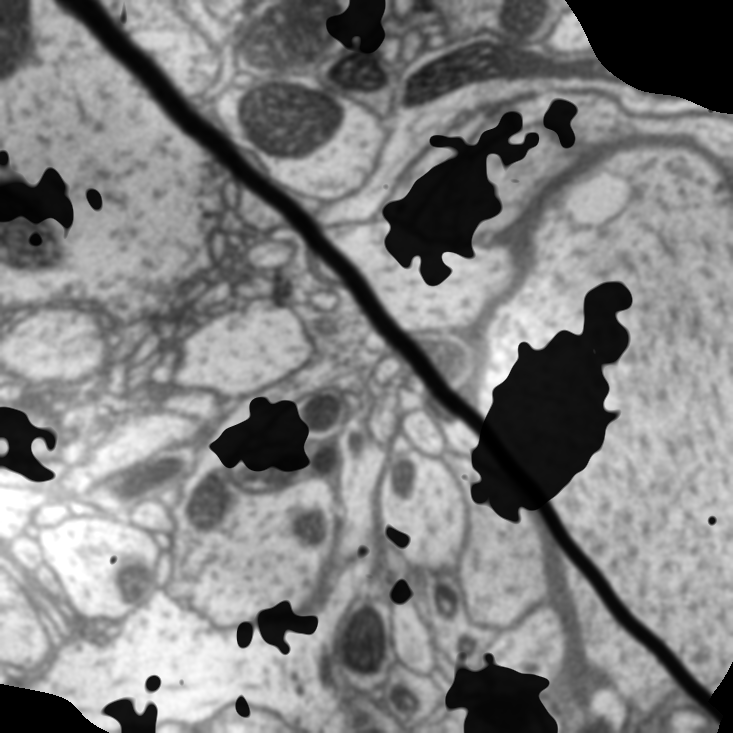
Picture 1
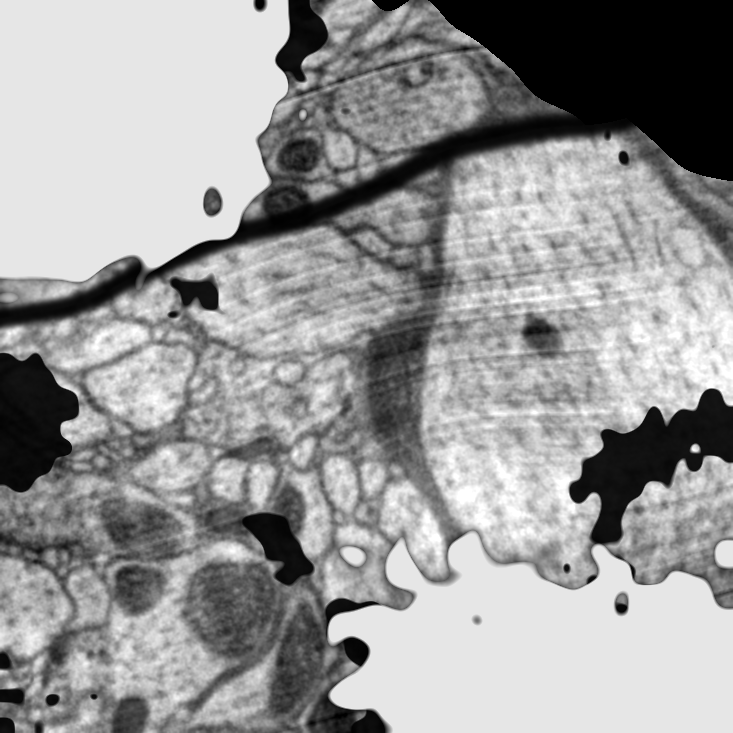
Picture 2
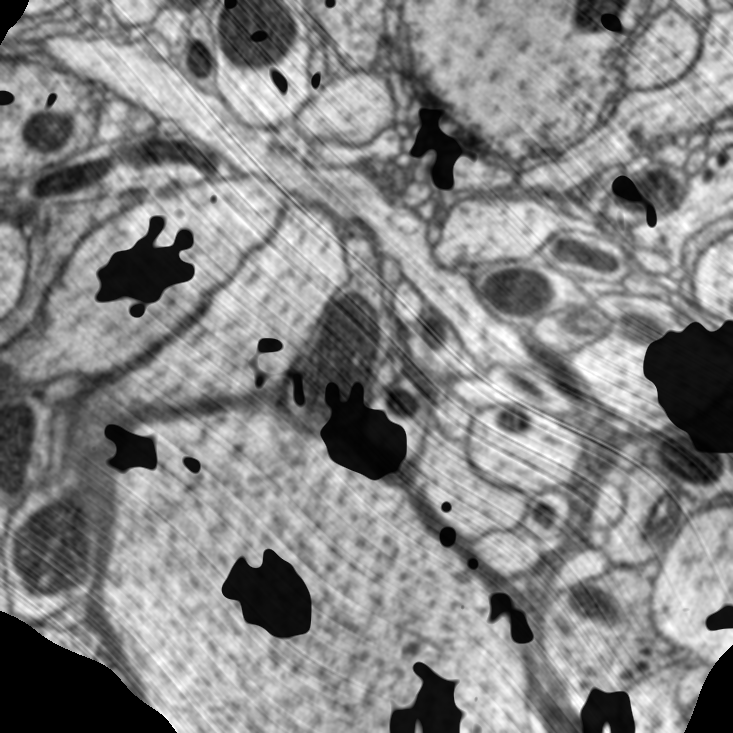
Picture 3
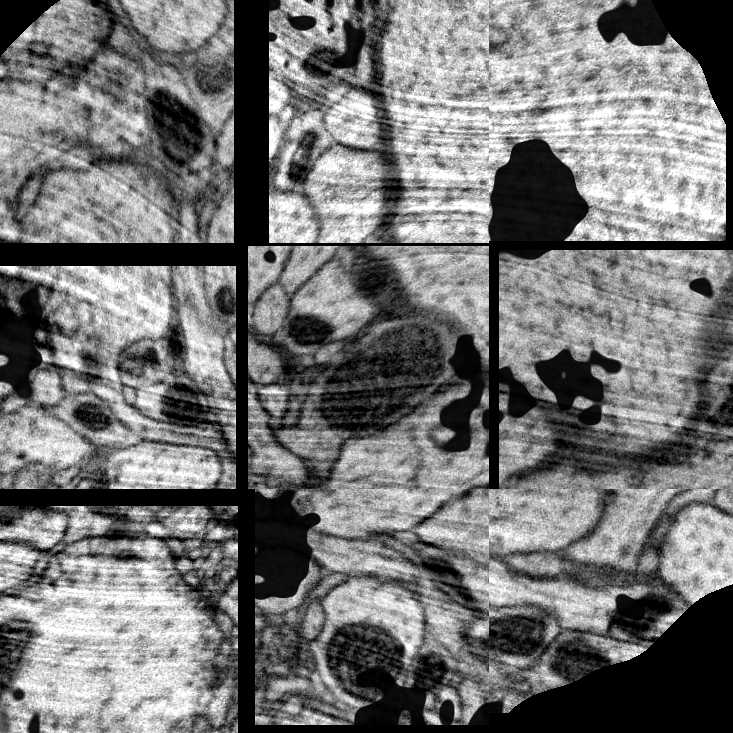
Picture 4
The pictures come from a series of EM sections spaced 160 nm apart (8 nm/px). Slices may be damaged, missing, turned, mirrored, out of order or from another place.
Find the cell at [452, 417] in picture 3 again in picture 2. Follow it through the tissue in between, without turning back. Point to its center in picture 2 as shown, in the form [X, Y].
[340, 478]

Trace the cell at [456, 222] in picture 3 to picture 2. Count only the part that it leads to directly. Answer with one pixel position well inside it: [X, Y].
[148, 389]

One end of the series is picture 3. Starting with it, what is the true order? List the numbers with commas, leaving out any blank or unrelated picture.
3, 4, 1, 2

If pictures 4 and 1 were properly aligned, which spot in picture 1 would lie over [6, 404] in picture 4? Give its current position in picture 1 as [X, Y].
[97, 513]

